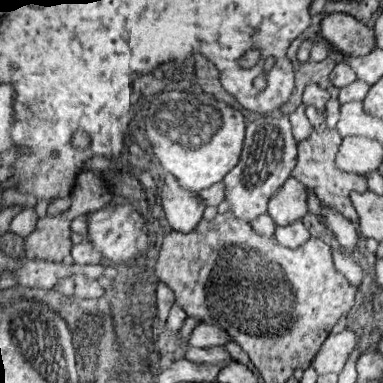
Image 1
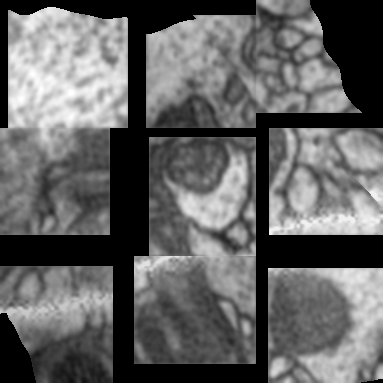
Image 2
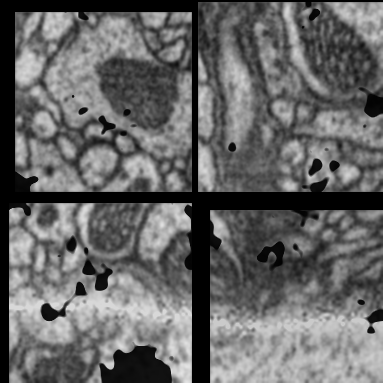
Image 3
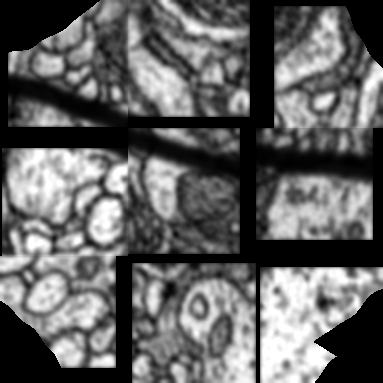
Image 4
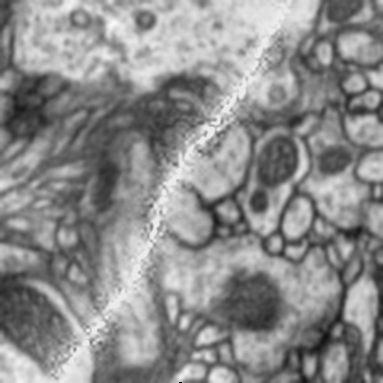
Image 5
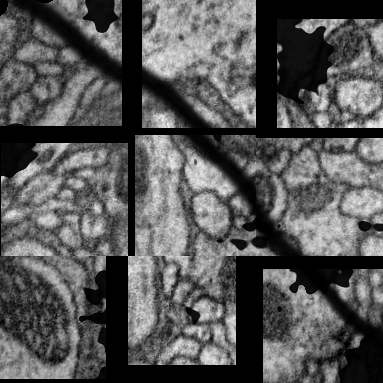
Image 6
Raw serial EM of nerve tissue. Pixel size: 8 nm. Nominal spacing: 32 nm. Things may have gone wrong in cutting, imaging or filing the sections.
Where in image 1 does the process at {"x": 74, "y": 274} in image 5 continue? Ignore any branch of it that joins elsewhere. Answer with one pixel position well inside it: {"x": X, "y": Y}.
{"x": 85, "y": 288}

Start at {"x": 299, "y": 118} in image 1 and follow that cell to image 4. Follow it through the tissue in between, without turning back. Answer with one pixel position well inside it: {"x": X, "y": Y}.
{"x": 155, "y": 292}

